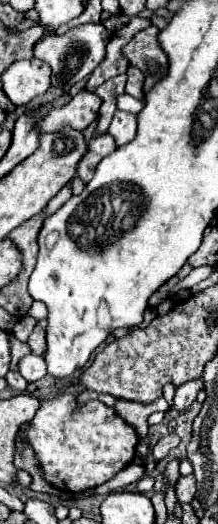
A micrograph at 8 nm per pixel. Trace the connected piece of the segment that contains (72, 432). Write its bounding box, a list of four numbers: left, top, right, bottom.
[22,393,138,493]

